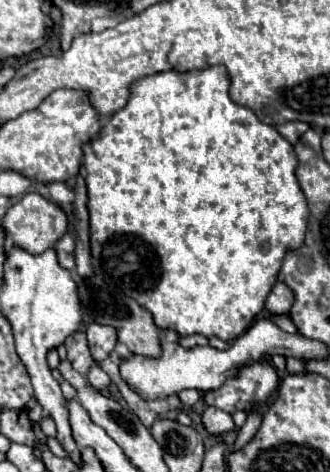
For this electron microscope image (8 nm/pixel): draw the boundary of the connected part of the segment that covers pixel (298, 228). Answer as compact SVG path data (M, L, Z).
M215 65L203 71L177 73L165 71L155 73L151 77L133 83L129 103L117 111L101 129L95 141L83 145L85 153L85 183L89 191L89 219L91 219L91 253L93 253L93 269L105 283L123 291L123 295L135 299L141 307L153 313L155 325L159 329L173 329L181 337L191 333L199 333L203 337L219 337L223 341L233 341L241 333L245 333L255 317L263 311L265 299L277 281L279 267L285 255L293 249L299 249L305 239L309 209L305 195L297 183L295 169L299 165L293 145L271 125L261 123L255 113L247 107L237 105L229 97L229 73L223 65Z

